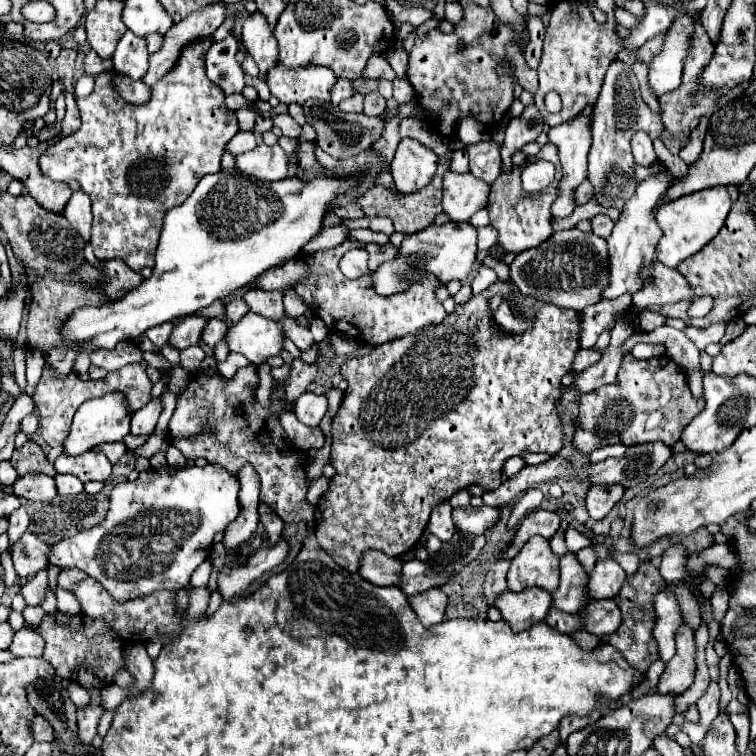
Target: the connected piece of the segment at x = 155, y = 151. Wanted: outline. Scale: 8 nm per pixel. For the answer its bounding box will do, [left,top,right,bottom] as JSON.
[42,38,238,272]

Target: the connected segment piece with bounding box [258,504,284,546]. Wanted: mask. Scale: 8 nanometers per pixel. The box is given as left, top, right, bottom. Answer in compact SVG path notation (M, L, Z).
M260 504L258 512L260 512L260 522L268 534L268 546L276 546L278 540L282 538L282 530L284 530L282 518L278 518L278 514L274 514L274 510L270 510L270 506L266 506L266 504Z

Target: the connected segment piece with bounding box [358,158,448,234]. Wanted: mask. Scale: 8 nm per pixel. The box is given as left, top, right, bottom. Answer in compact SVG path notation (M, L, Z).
M440 158L440 166L438 166L438 174L432 178L432 182L428 186L424 186L422 190L418 192L412 192L412 194L400 194L400 196L394 196L388 188L384 186L374 186L372 190L368 190L364 196L360 196L360 206L364 208L366 216L388 216L392 218L394 222L394 228L398 232L404 232L404 234L414 234L414 232L420 232L424 228L428 228L434 220L436 214L442 212L442 174L446 172L448 168L448 162L444 158Z

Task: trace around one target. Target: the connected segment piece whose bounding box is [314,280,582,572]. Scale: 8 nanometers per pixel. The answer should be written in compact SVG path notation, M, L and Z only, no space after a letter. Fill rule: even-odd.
M496 280L490 284L482 294L472 296L466 304L460 304L454 308L452 314L448 314L440 324L430 324L414 334L406 334L394 342L386 342L382 346L372 348L368 354L358 356L358 358L348 358L340 366L340 374L346 378L348 388L344 392L344 400L338 408L338 414L332 420L332 466L336 468L336 476L330 482L330 490L320 498L316 506L316 522L314 522L314 532L318 538L318 544L346 570L356 572L360 568L360 558L366 550L380 550L386 556L398 558L406 554L410 548L414 548L420 540L420 536L426 530L430 512L434 506L438 506L444 500L450 500L450 496L462 488L468 488L472 484L478 484L486 492L494 490L500 486L500 476L502 476L502 464L518 454L524 452L550 452L558 454L564 446L564 432L562 432L562 420L558 414L558 404L562 398L562 376L574 374L574 356L580 350L580 330L582 330L582 316L574 310L558 308L554 304L544 304L536 302L530 296L522 296L518 288L514 286L512 280ZM500 296L504 298L510 306L516 306L514 316L518 320L532 320L534 326L526 332L520 334L506 334L494 328L494 318L490 310L490 298Z

